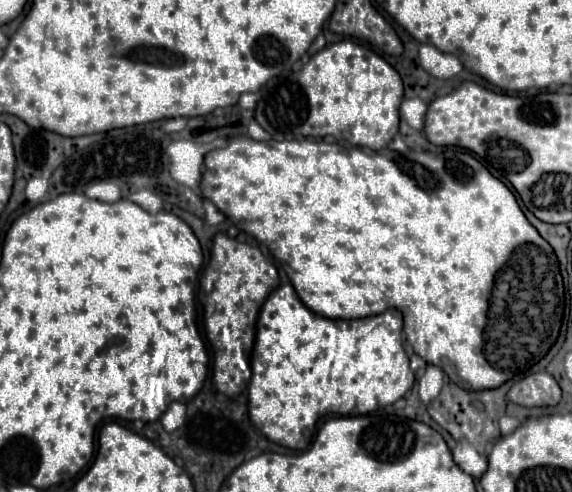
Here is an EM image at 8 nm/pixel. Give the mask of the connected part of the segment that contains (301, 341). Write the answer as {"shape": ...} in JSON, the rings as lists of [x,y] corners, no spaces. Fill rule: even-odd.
{"shape":[[[280,285],[276,291],[272,291],[266,299],[266,303],[262,305],[258,323],[256,323],[256,345],[254,345],[254,353],[252,353],[252,379],[250,379],[250,387],[248,387],[248,415],[252,419],[252,423],[274,443],[290,447],[290,449],[306,449],[312,441],[312,431],[316,429],[316,423],[320,417],[332,413],[372,413],[378,407],[386,407],[390,403],[396,403],[398,399],[402,399],[410,387],[414,385],[415,374],[410,371],[410,361],[402,347],[402,313],[398,309],[388,309],[380,315],[372,315],[372,317],[362,317],[362,319],[328,319],[322,317],[318,313],[312,313],[296,295],[296,291],[292,289],[292,285]]]}

